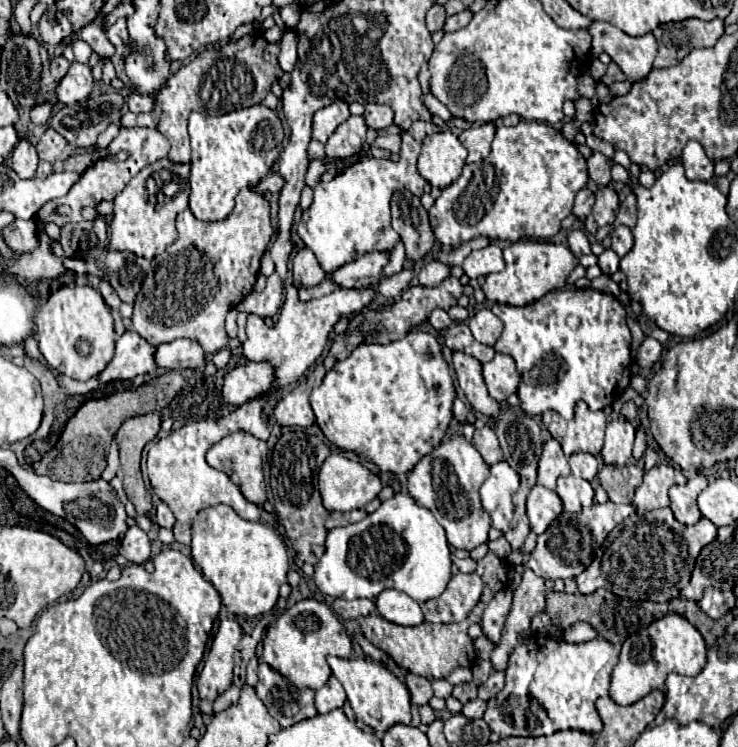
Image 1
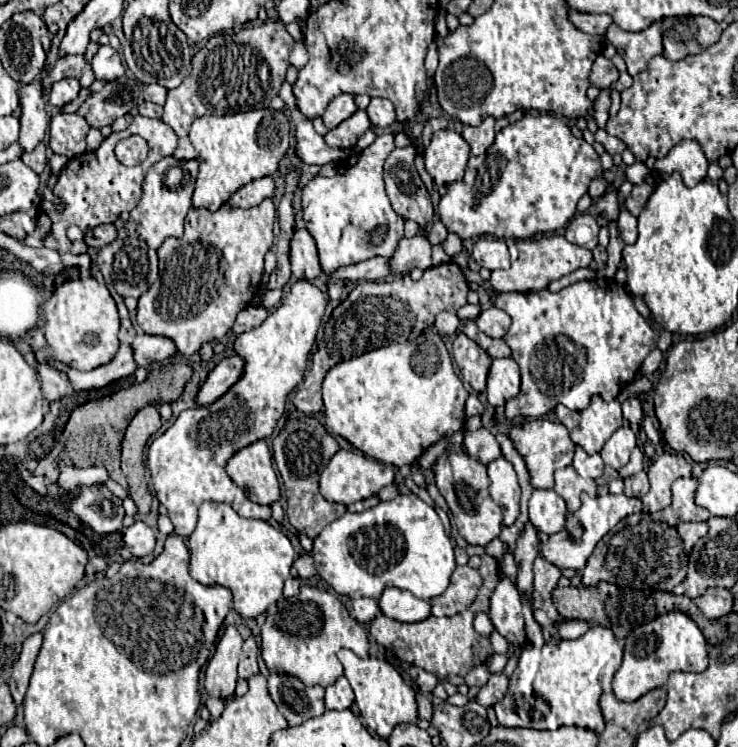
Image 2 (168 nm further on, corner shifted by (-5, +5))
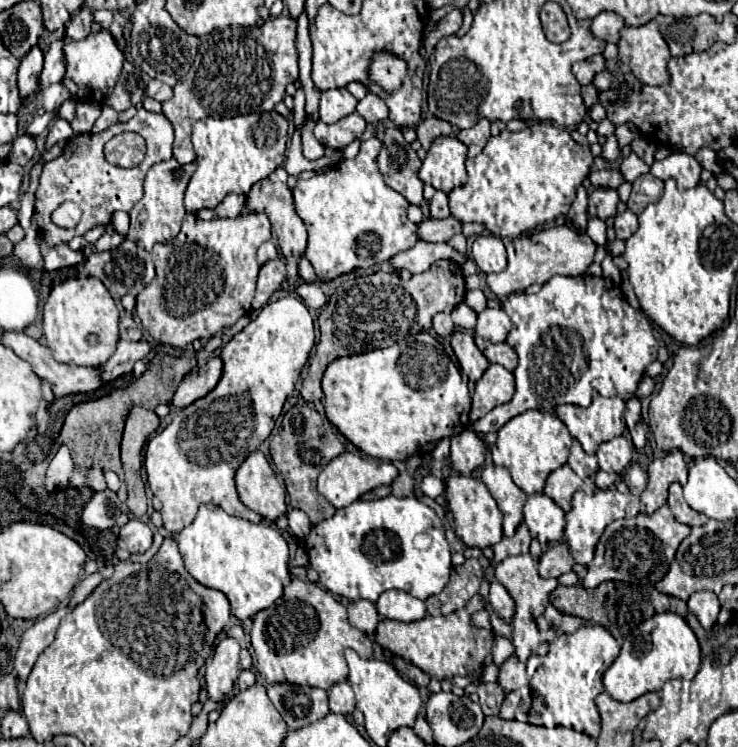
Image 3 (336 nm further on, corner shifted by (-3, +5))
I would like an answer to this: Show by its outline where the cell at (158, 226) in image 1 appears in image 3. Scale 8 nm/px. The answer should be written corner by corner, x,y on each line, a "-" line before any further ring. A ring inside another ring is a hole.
169,159
169,161
161,161
157,165
153,165
145,177
145,195
143,199
129,211
131,215
131,229
127,233
127,239
133,239
137,243
141,243
147,251
153,249
155,243
169,243
177,237
177,233
181,231
181,221
185,217
185,205
183,205
183,195
187,189
187,183
191,179
191,175
195,173
197,165
187,163
181,165
177,163
177,159

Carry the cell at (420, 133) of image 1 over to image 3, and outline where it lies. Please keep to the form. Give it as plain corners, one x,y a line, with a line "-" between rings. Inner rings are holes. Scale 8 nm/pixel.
429,117
429,119
423,119
417,127
417,139
421,141
423,149
427,149
431,145
433,139
441,137
441,135
451,135
451,125
443,119
437,119
437,117

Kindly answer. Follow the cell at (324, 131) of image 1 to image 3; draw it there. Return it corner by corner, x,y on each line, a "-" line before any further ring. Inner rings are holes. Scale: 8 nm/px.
341,87
321,93
319,115
323,123
337,123
339,119
351,115
355,107
357,107
357,99
345,87

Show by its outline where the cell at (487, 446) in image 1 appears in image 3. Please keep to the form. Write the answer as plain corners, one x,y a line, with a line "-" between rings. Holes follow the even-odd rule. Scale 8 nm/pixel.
465,429
461,435
451,437
451,461
455,471
469,475
485,463
485,457
487,445
475,431

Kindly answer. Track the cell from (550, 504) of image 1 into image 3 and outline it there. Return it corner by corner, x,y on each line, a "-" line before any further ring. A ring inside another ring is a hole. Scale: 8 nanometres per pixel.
545,493
529,495
523,513
531,535
539,539
541,545
553,545
561,539
565,529
565,513

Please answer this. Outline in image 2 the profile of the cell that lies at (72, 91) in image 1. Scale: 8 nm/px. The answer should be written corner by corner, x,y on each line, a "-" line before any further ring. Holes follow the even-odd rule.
61,79
53,85
49,93
49,103
55,107
63,107
65,103
73,101
79,95
79,81
77,79

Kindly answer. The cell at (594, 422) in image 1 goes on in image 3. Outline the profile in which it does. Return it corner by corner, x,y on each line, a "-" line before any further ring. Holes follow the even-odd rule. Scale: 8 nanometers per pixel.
595,393
593,403
585,409
577,405
559,405
555,411
585,453
595,453
601,443
621,435
625,429
625,401
621,397
607,399

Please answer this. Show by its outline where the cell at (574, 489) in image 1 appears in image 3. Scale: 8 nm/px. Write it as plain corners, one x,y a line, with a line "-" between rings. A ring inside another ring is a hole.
569,465
555,469
545,483
545,495
549,495
565,513
571,509
571,497
577,489
583,489
583,481

